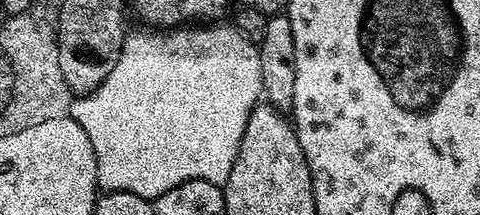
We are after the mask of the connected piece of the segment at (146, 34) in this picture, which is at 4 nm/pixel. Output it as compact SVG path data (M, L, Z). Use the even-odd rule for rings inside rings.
M196 24L191 28L172 28L167 32L160 28L144 28L141 34L129 33L124 40L124 51L120 53L118 64L114 64L110 76L102 80L102 84L93 94L85 94L73 101L70 117L82 124L82 128L86 128L86 136L90 136L90 144L96 157L96 185L101 191L130 192L134 196L157 198L194 180L204 180L223 187L224 181L230 176L230 168L234 168L234 160L238 156L250 112L261 101L264 89L259 45L251 42L235 25L220 25L224 24Z

